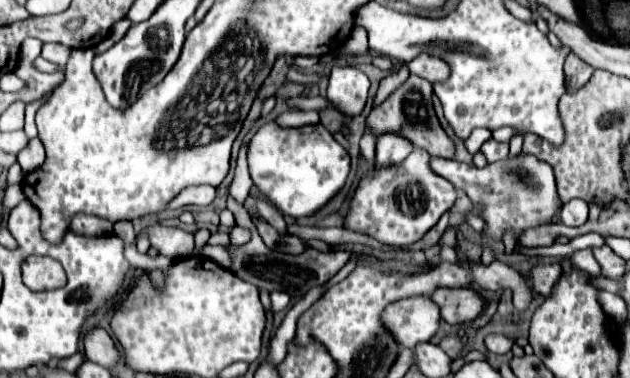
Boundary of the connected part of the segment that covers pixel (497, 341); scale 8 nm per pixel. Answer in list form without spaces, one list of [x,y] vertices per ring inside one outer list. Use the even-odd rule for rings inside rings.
[[[487,335],[485,337],[485,347],[487,353],[507,353],[511,349],[511,339],[507,339],[505,335]]]

